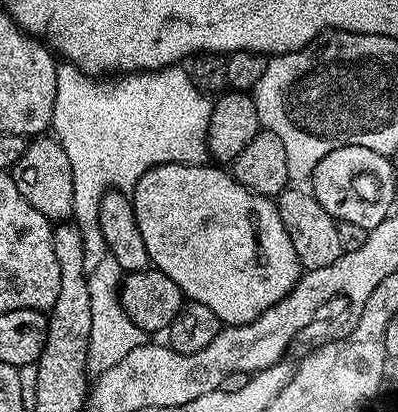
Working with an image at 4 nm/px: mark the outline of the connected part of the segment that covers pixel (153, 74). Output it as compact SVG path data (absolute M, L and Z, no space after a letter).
M63 61L56 72L56 108L52 123L53 137L68 152L72 164L72 221L84 236L84 268L90 271L108 253L104 232L98 227L98 205L113 188L118 192L133 191L134 186L152 168L160 164L183 162L189 166L205 166L211 161L208 148L208 120L212 116L212 98L201 90L181 65L162 70L122 72L109 82L106 76L91 76Z

